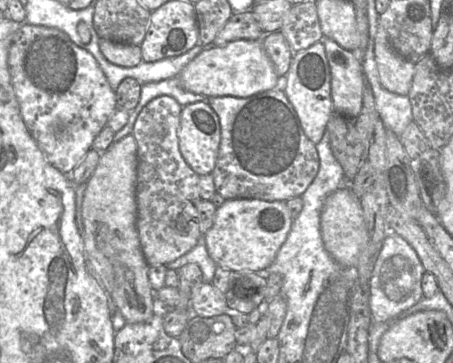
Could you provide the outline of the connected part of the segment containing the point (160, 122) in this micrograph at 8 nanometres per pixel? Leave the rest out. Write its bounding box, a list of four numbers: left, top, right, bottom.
[132,95,201,266]

